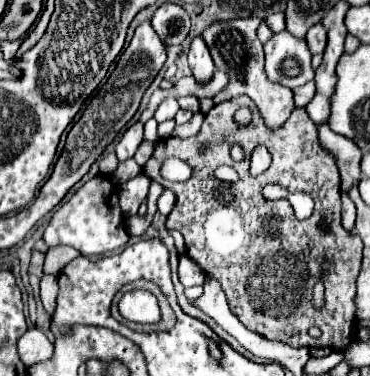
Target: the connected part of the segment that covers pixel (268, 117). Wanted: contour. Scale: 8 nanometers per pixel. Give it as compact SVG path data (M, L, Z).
M257 17L233 19L233 21L217 21L217 23L209 25L203 31L203 39L209 45L209 51L211 51L211 57L215 61L215 67L219 71L229 73L229 77L231 77L229 85L223 91L219 91L213 97L213 101L221 103L221 101L237 97L237 95L249 95L255 101L255 105L261 111L261 115L265 117L265 123L269 125L269 129L279 129L287 121L291 111L295 109L293 93L291 93L289 87L283 87L281 83L273 83L265 75L263 45L257 39L259 23L261 23L261 19L257 19Z

